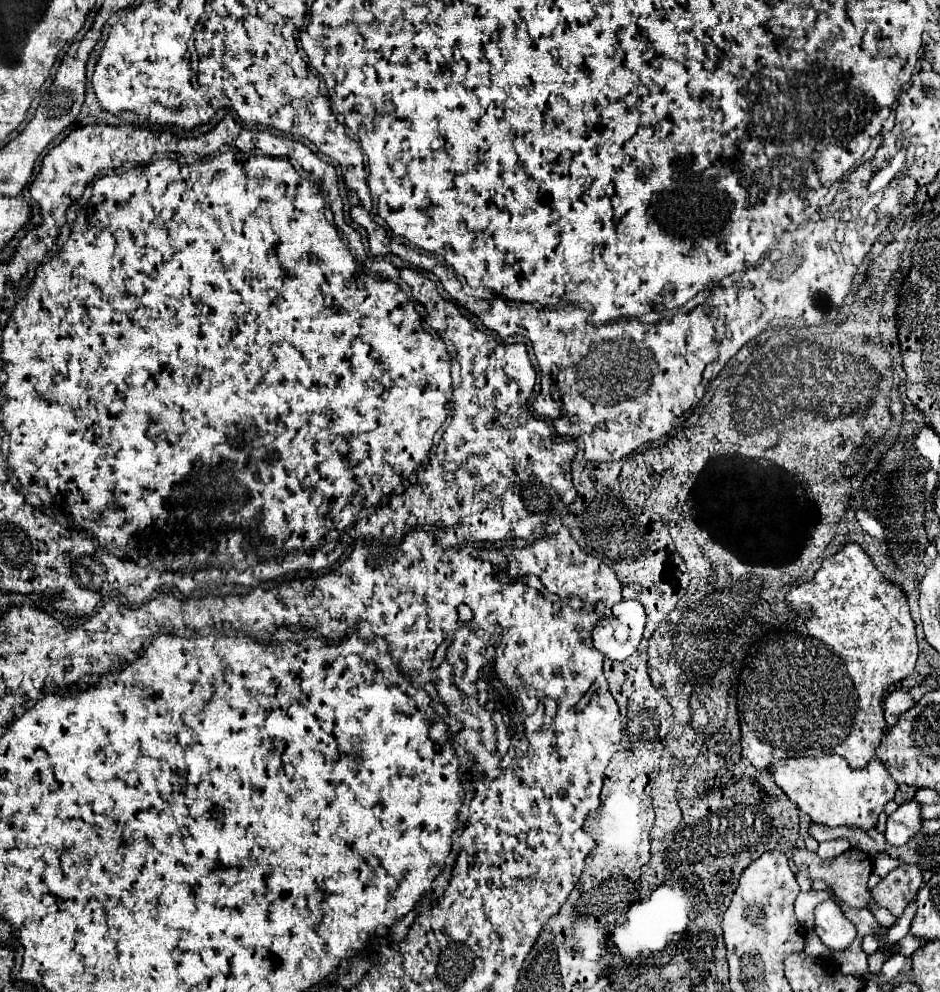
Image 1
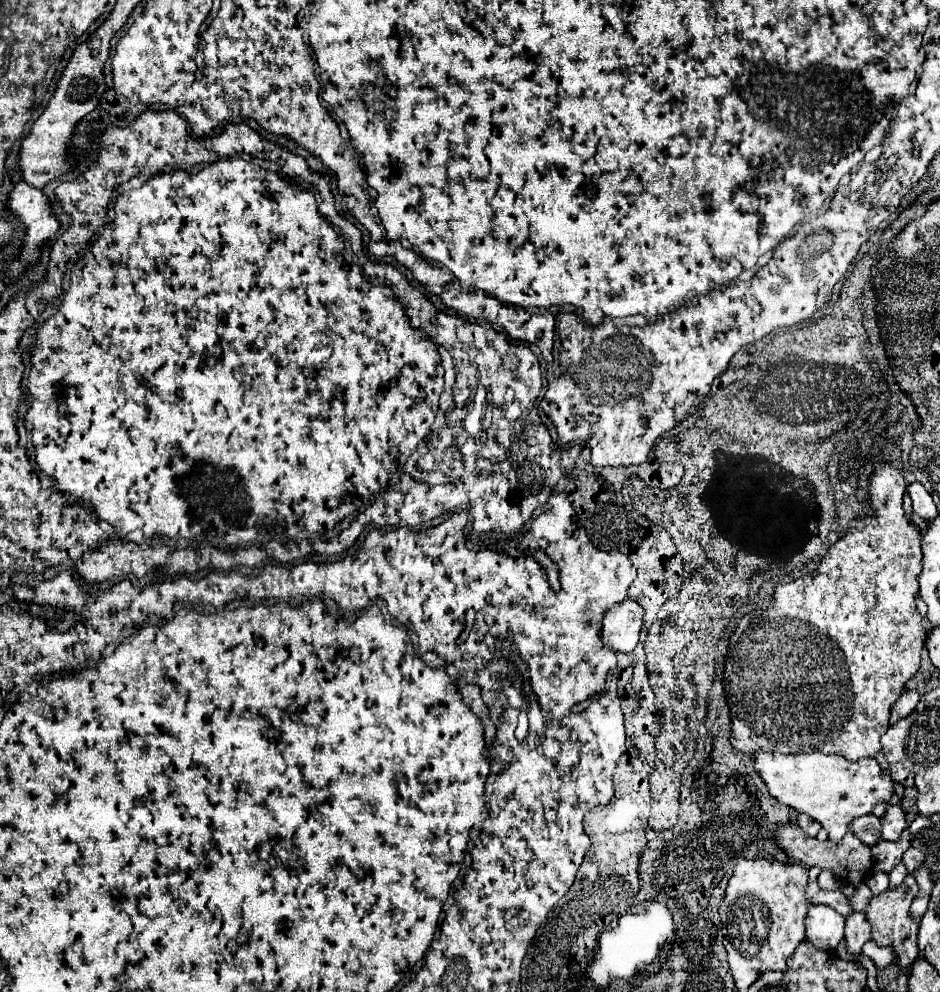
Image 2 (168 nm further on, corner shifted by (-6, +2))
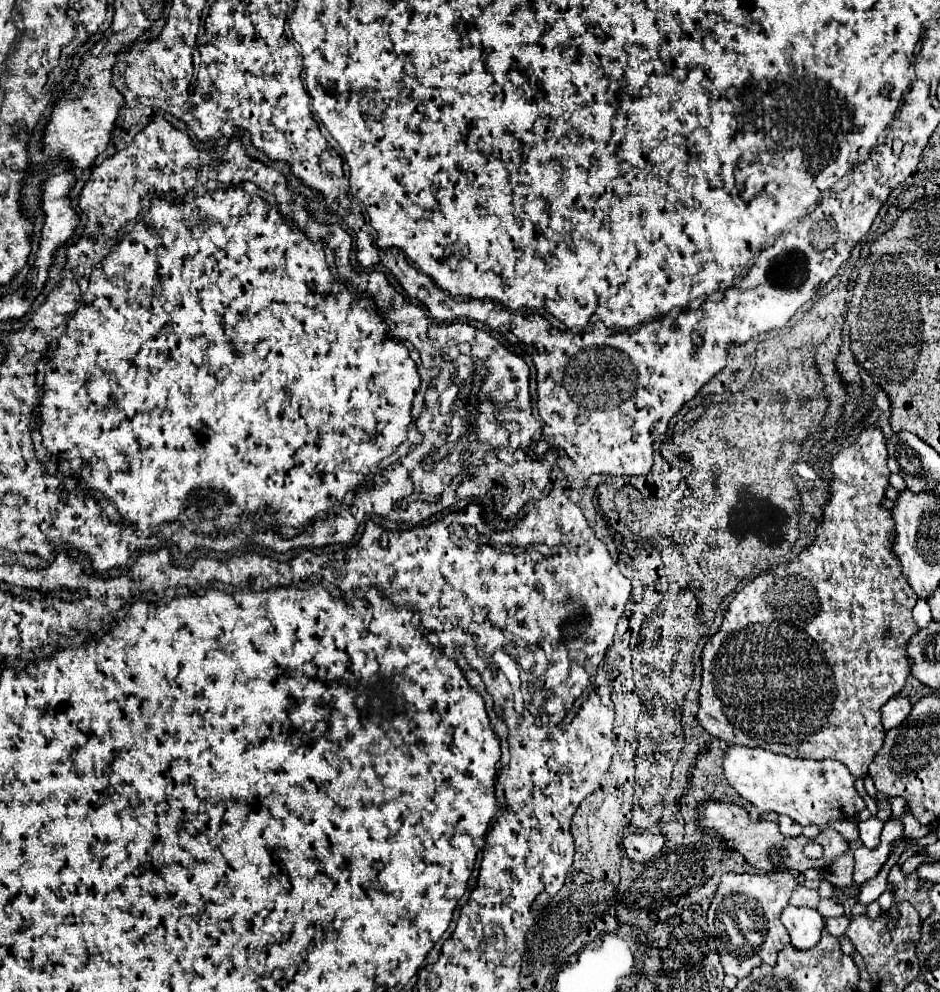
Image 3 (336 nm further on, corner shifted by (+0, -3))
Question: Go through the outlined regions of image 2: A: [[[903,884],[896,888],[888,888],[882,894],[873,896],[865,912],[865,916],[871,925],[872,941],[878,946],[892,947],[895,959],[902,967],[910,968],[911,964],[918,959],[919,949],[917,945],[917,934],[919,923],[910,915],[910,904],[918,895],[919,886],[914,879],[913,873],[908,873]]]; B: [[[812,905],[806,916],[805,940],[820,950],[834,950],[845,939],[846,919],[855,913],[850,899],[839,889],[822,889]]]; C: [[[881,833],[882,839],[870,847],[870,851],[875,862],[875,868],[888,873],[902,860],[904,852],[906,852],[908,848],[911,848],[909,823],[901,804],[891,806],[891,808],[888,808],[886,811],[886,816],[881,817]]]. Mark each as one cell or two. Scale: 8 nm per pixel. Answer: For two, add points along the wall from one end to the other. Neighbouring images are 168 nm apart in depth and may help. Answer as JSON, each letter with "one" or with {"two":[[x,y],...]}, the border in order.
{"A":"one","B":{"two":[[813,905],[825,904],[847,917]]},"C":{"two":[[908,829],[898,839],[882,839]]}}

